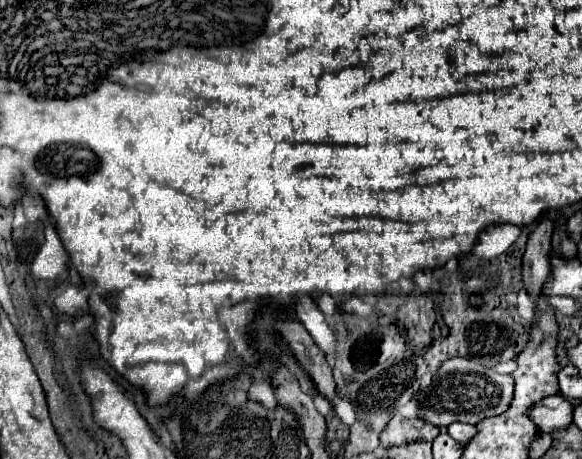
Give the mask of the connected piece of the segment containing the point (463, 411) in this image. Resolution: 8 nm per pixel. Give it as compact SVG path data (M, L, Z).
M454 357L448 359L432 377L428 391L418 391L414 397L420 403L420 417L438 427L450 423L470 423L476 425L486 417L500 415L508 409L514 393L514 381L510 375L500 375L494 369L486 369L474 361Z

